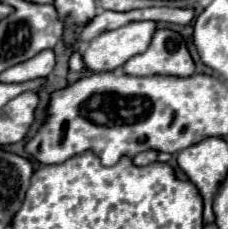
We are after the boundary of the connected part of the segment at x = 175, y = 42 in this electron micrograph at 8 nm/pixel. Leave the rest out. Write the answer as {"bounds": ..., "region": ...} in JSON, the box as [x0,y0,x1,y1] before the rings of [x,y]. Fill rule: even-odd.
{"bounds":[123,30,195,76],"region":[[[157,30],[149,48],[127,60],[123,72],[129,76],[191,76],[195,64],[179,32]]]}

